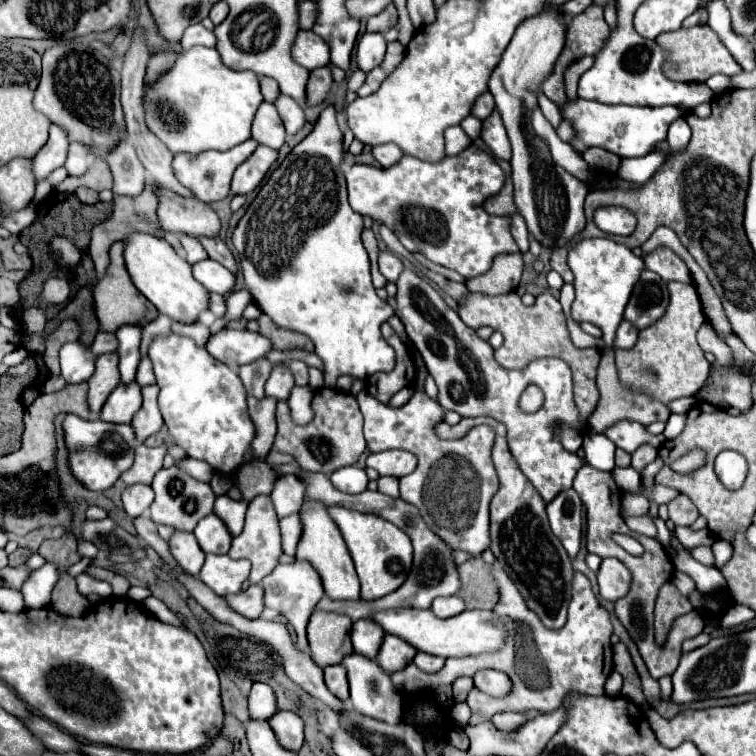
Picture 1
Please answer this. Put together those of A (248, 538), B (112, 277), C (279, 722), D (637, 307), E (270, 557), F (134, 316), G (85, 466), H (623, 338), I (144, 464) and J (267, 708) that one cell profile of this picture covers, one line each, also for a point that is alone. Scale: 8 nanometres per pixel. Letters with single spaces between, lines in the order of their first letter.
A E
B F
C
D
G
H
I
J

